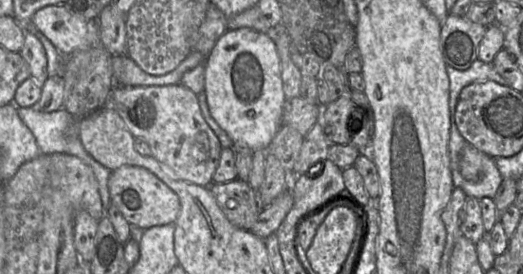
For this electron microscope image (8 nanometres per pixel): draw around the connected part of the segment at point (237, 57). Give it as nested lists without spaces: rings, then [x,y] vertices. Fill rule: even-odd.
[[[250,28],[227,30],[216,42],[205,60],[205,87],[210,113],[228,134],[234,148],[246,147],[253,152],[267,150],[283,125],[282,117],[286,97],[281,78],[281,63],[273,39]]]

